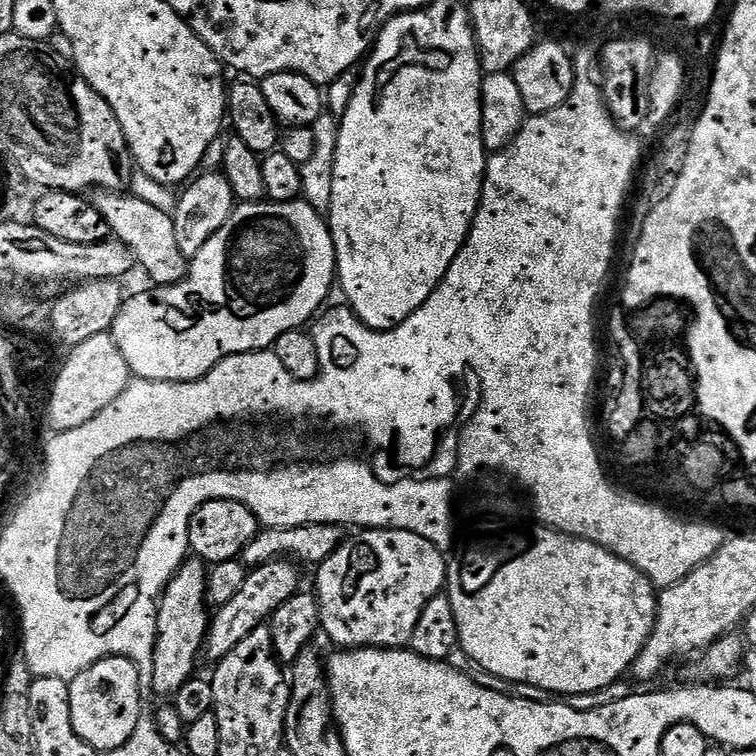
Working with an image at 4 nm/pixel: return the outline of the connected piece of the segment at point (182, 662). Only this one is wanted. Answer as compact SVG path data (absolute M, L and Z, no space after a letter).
M189 558L164 587L156 606L156 645L154 646L154 674L152 692L175 697L188 680L193 679L196 659L201 659L204 639L208 637L210 605L208 602L208 574L210 568L199 558Z

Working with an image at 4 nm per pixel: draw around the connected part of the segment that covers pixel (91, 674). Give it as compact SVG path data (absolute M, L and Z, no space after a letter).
M107 656L104 660L92 664L82 674L78 674L68 685L70 690L70 718L74 722L74 730L78 738L82 738L90 746L94 746L97 753L107 754L118 746L122 746L136 733L136 727L142 715L140 709L140 671L136 664L124 656Z

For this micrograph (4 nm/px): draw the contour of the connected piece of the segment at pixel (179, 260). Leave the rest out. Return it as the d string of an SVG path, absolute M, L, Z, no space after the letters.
M97 191L92 201L106 221L111 235L135 254L137 265L144 268L153 285L164 287L187 279L190 260L178 247L174 220L169 213L131 194Z

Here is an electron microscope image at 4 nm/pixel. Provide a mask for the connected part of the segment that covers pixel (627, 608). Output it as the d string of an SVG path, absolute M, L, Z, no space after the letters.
M488 518L485 524L474 525L465 536L463 533L455 545L456 557L451 557L448 566L446 595L454 606L454 622L458 622L459 651L474 658L474 662L478 662L478 666L482 666L482 670L490 670L490 674L498 674L498 678L519 684L529 684L549 694L557 692L560 695L557 697L560 698L597 692L606 686L617 683L623 677L620 675L631 669L638 654L646 646L652 633L652 627L656 625L657 589L638 569L630 566L630 562L618 558L613 552L594 542L583 540L577 536L568 536L564 532L557 532L555 528L547 527L539 522L515 524L512 520L515 519Z

